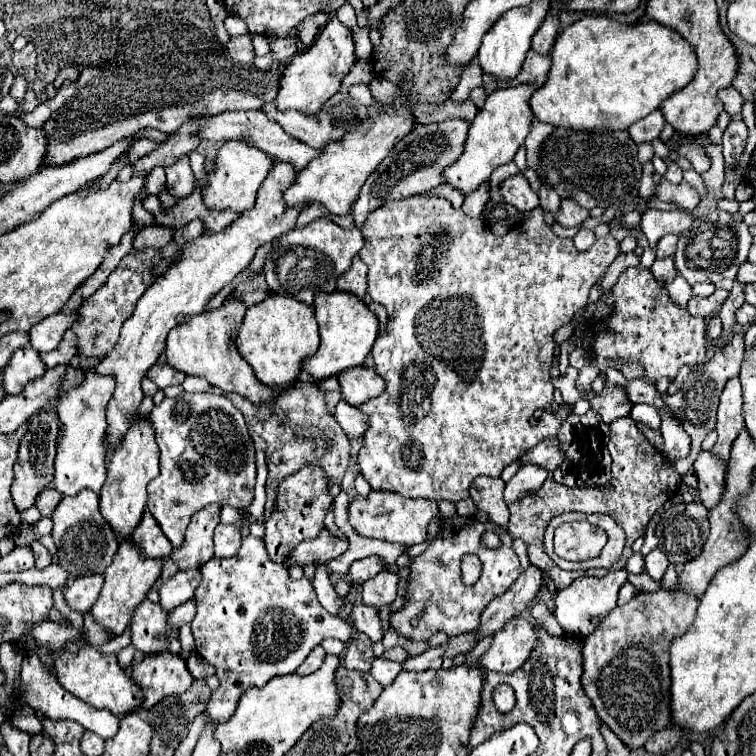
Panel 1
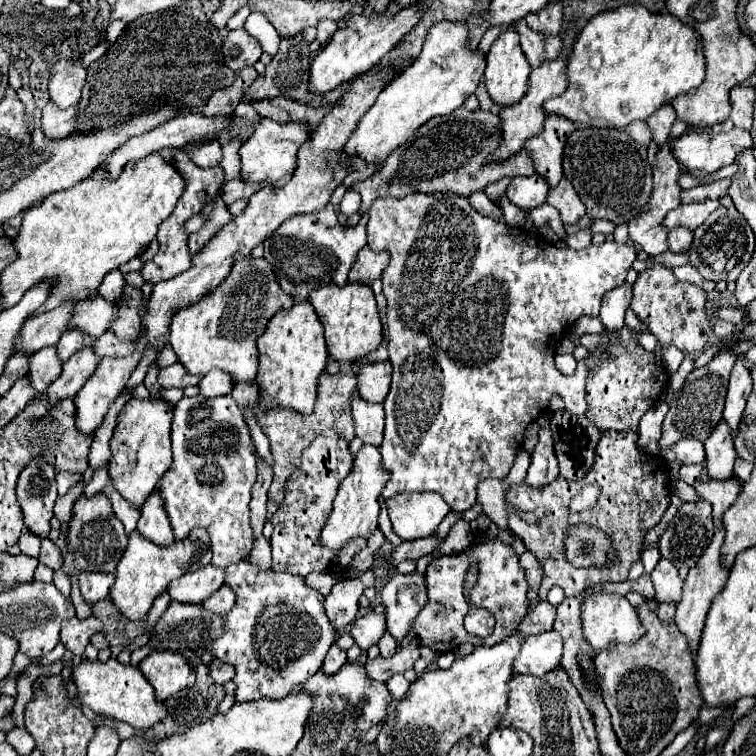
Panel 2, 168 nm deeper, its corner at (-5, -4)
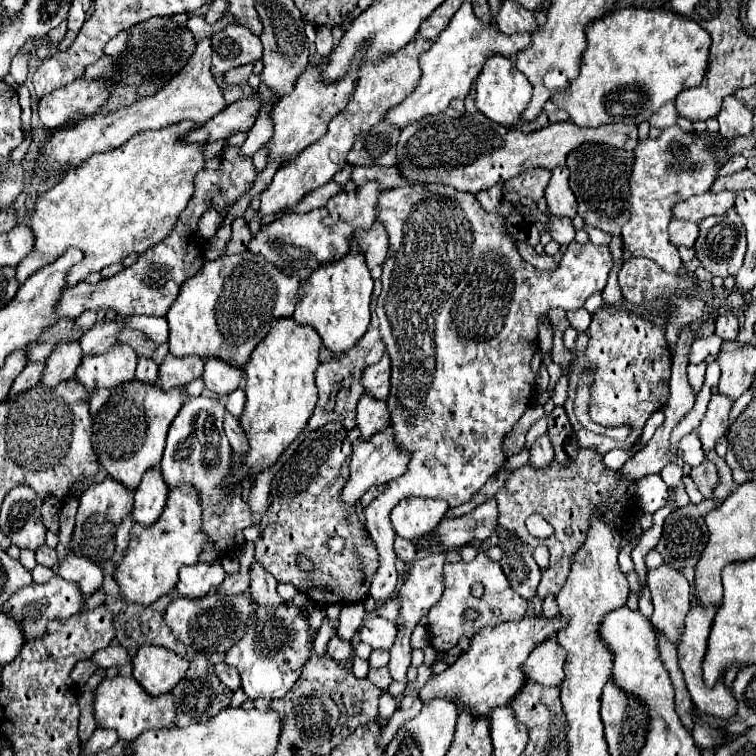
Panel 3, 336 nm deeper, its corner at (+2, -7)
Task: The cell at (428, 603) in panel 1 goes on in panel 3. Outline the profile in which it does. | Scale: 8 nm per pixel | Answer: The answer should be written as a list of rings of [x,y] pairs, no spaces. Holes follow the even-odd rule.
[[[479,551],[477,557],[473,561],[457,561],[457,563],[447,563],[445,571],[443,571],[443,581],[445,581],[445,591],[441,601],[427,613],[427,631],[429,631],[429,639],[431,639],[431,647],[439,653],[447,653],[451,647],[457,645],[459,637],[473,637],[475,633],[479,633],[485,627],[497,627],[501,623],[507,621],[519,621],[525,617],[527,611],[527,601],[517,595],[511,587],[509,581],[501,569],[501,565],[497,561],[491,561],[487,557],[485,551]],[[473,583],[483,583],[485,593],[481,599],[475,599],[471,595],[471,585]],[[465,609],[475,609],[479,611],[479,619],[475,623],[467,621],[463,617]]]

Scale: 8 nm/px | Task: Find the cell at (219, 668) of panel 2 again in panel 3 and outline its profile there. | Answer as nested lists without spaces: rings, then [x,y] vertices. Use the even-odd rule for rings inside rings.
[[[219,663],[219,665],[215,665],[215,673],[217,673],[217,677],[219,677],[219,681],[223,685],[227,685],[233,691],[239,689],[239,683],[241,681],[239,681],[239,675],[237,675],[237,671],[233,667],[229,667],[225,663]]]

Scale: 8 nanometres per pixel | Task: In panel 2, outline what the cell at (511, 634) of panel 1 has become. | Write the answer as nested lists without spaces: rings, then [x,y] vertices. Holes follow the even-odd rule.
[[[556,630],[528,636],[522,644],[522,652],[514,662],[516,674],[530,674],[542,676],[550,670],[560,666],[560,652],[562,652],[562,636]]]

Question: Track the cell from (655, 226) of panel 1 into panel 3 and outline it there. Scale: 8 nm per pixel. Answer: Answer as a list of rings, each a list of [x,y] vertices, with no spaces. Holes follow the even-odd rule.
[[[735,191],[705,193],[705,195],[691,197],[673,207],[673,219],[685,219],[685,221],[699,223],[705,217],[721,215],[733,207],[733,195]]]

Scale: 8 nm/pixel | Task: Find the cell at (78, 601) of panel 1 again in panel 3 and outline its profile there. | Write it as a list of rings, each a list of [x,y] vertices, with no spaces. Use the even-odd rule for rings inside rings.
[[[69,555],[61,563],[61,569],[57,573],[65,581],[75,583],[79,591],[87,597],[99,591],[103,585],[103,569],[97,567],[95,563],[89,563],[89,559],[81,559],[79,555]]]

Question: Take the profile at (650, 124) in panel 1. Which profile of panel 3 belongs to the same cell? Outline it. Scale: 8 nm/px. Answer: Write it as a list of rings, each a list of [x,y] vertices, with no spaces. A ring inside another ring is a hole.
[[[669,101],[669,103],[665,103],[659,111],[655,111],[651,117],[649,117],[649,125],[651,127],[657,127],[657,129],[667,129],[667,127],[671,127],[671,125],[675,125],[675,121],[677,121],[677,109],[675,109],[675,105]]]

